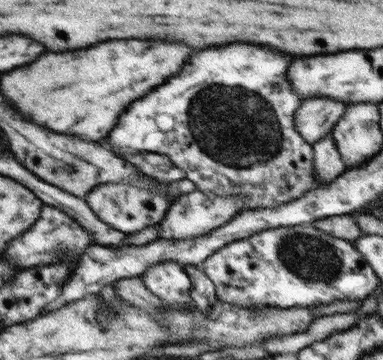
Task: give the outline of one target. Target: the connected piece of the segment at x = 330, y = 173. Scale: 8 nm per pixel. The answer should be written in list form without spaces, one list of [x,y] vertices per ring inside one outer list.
[[[331,133],[312,144],[312,147],[314,147],[313,165],[319,187],[326,186],[345,172],[345,166],[334,147]]]

